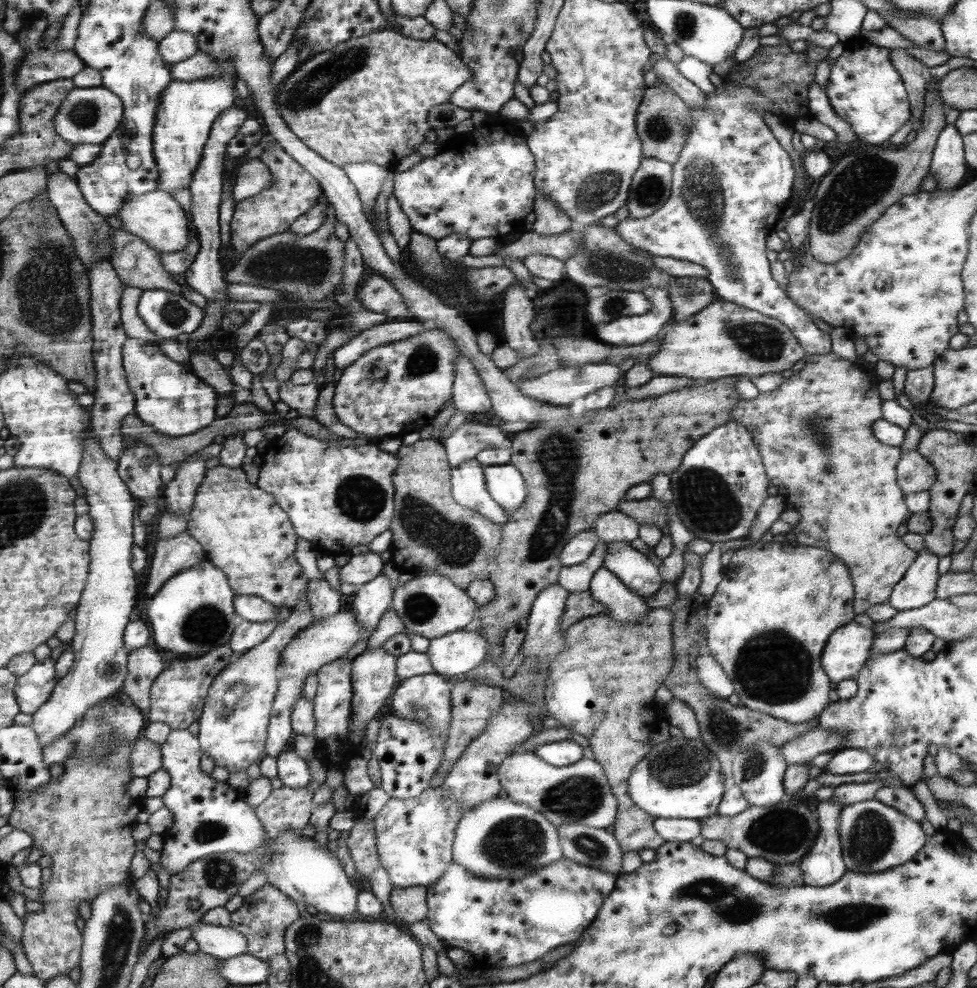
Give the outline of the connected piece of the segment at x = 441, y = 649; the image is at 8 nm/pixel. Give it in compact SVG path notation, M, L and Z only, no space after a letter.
M455 631L429 640L426 655L432 672L446 679L463 674L487 658L489 646L475 631Z

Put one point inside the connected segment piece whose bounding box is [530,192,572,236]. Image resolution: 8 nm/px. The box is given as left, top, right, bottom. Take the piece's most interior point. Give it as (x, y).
(548, 219)

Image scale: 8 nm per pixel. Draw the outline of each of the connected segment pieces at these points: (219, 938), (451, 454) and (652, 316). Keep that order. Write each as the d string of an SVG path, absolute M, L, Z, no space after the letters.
M200 922L192 928L192 938L198 944L198 951L203 954L210 954L219 960L227 960L246 953L246 936L239 934L230 926L223 927Z
M464 422L445 439L443 445L451 469L474 459L484 448L507 447L510 441L511 436L501 432L498 426Z
M645 288L642 294L649 300L651 309L643 315L624 316L597 330L597 336L605 345L621 347L623 345L641 345L647 342L655 332L662 334L664 324L672 314L668 292L661 288Z

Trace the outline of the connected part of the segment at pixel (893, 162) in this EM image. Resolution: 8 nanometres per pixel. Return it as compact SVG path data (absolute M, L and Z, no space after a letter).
M926 75L926 93L924 94L924 114L922 115L922 127L916 131L916 137L910 142L905 143L899 147L883 147L883 148L875 148L875 146L867 146L867 156L865 156L865 150L861 150L861 152L855 152L855 154L849 154L849 156L845 156L845 158L839 158L839 162L835 164L835 166L829 167L829 170L823 175L821 178L821 182L819 182L817 186L817 190L815 190L815 195L813 196L813 208L810 212L810 216L808 218L808 225L806 228L806 236L807 236L807 256L815 259L815 262L820 262L821 264L835 264L835 262L839 262L841 259L846 258L852 253L853 248L855 248L856 244L860 240L861 235L866 231L869 225L873 224L873 221L876 218L879 218L881 214L884 213L884 210L891 206L894 202L900 199L900 197L905 197L906 195L917 194L921 190L919 187L921 186L921 180L925 178L929 172L929 167L932 162L932 150L936 145L936 138L939 136L939 132L944 128L944 116L945 116L945 104L942 103L940 99L940 94L938 93L939 88L937 88L938 82L936 85L929 82L930 76Z

